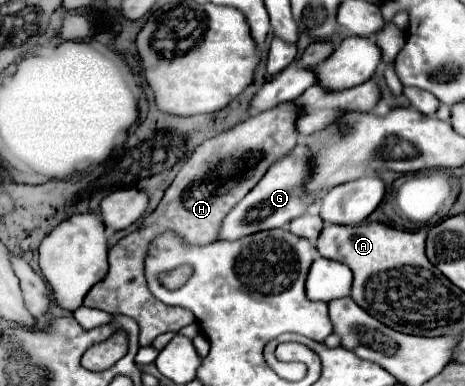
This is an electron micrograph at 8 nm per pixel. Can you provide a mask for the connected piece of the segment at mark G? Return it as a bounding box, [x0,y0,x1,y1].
[218,143,314,241]

